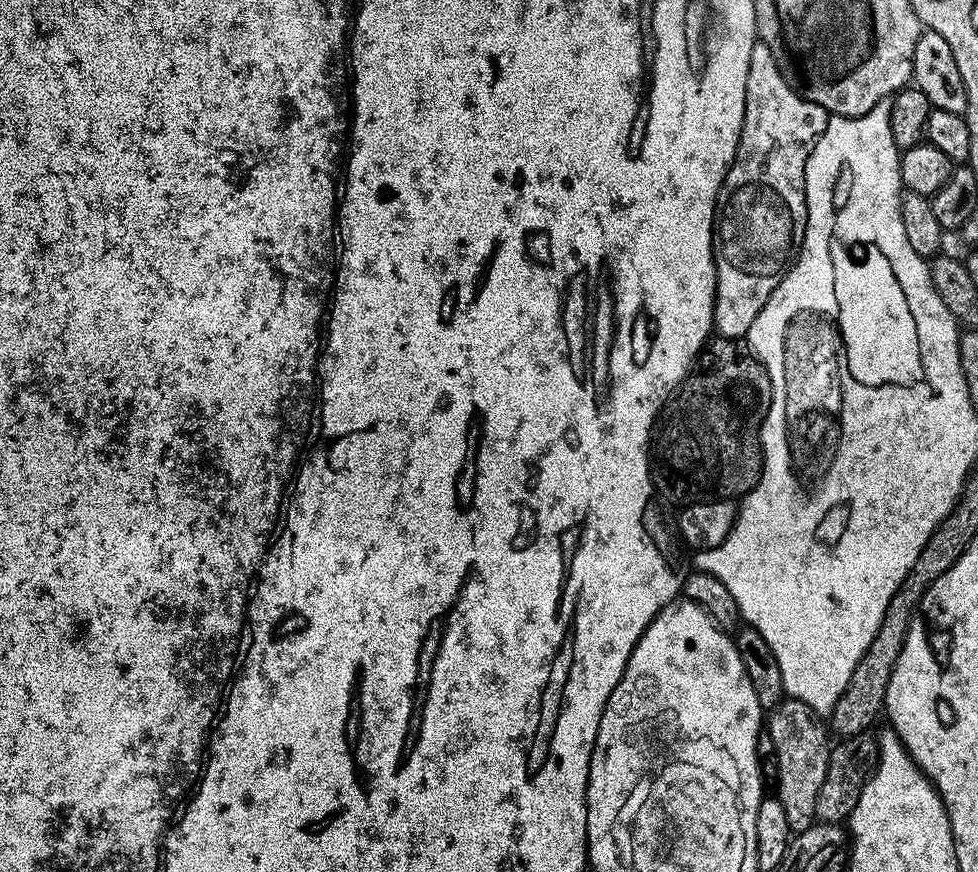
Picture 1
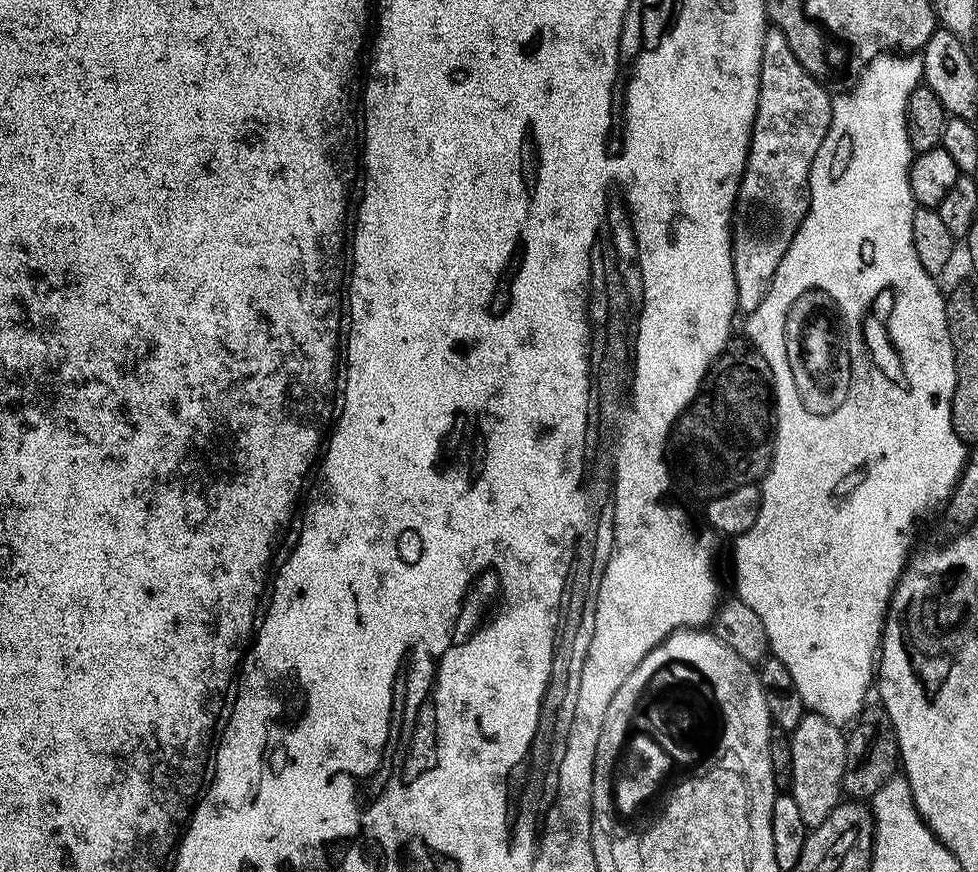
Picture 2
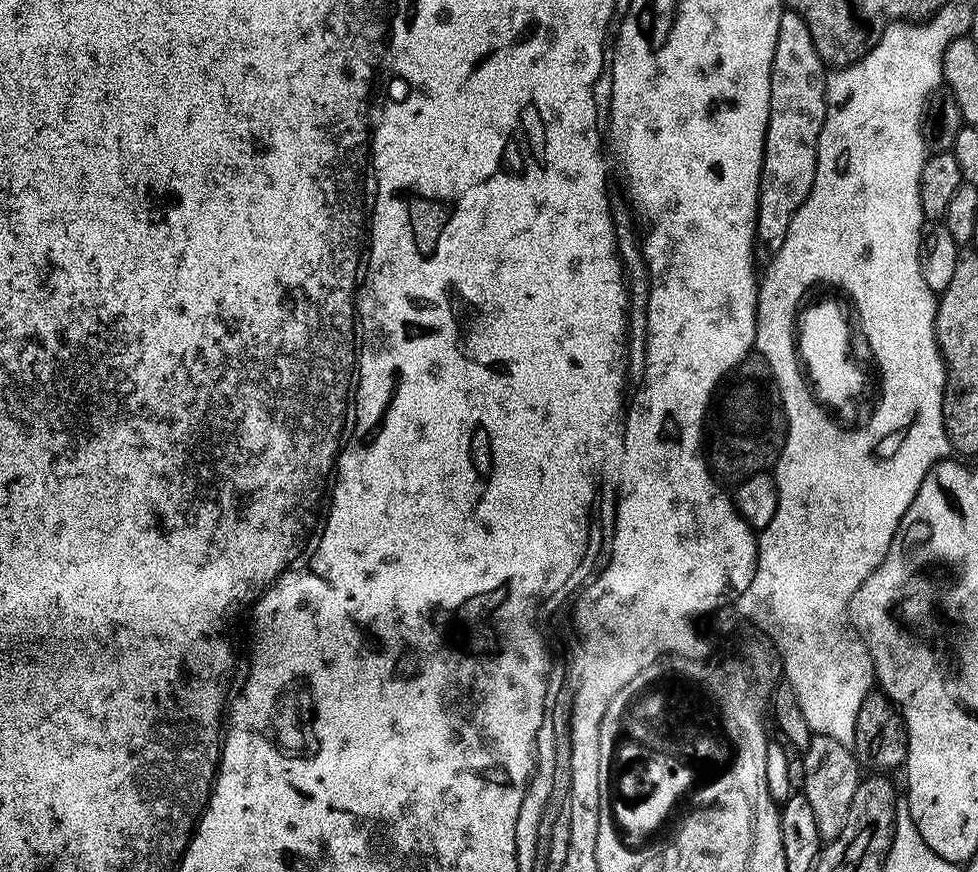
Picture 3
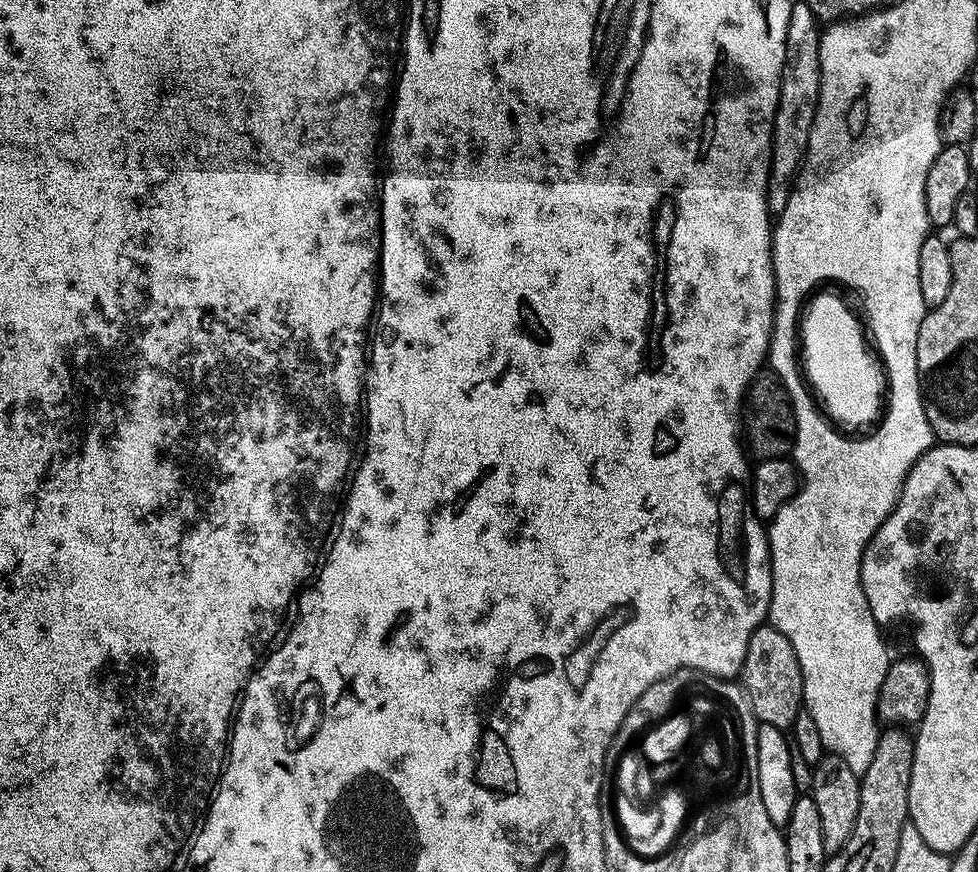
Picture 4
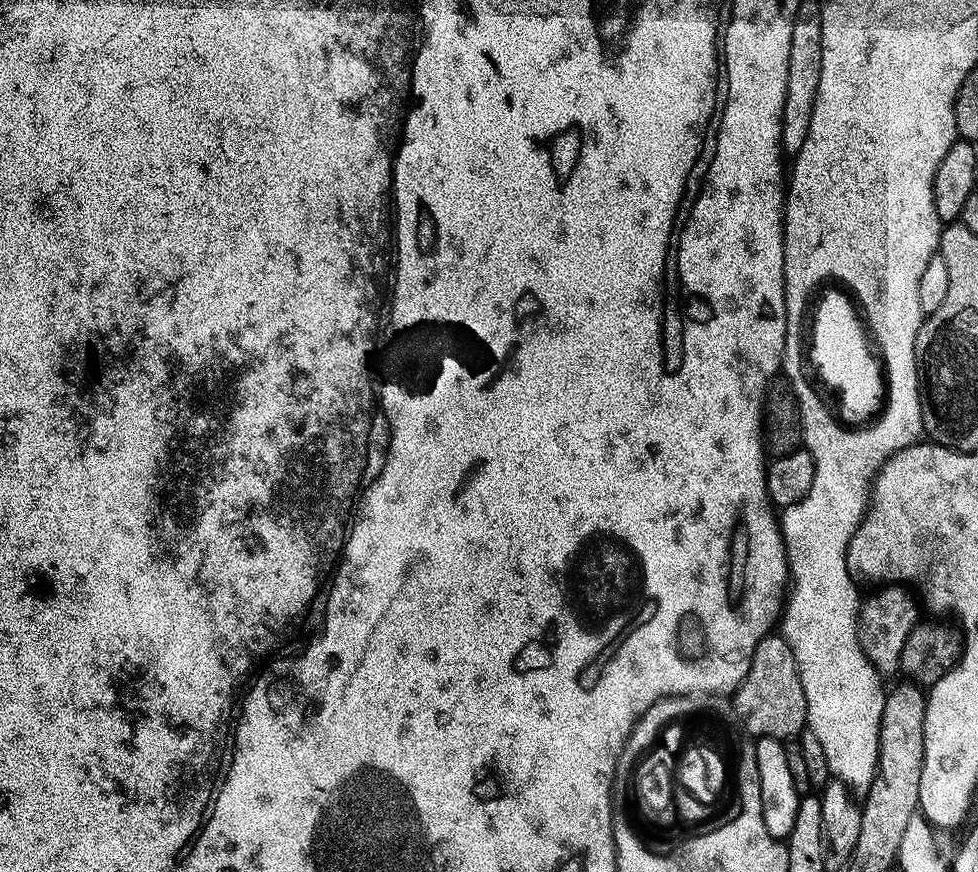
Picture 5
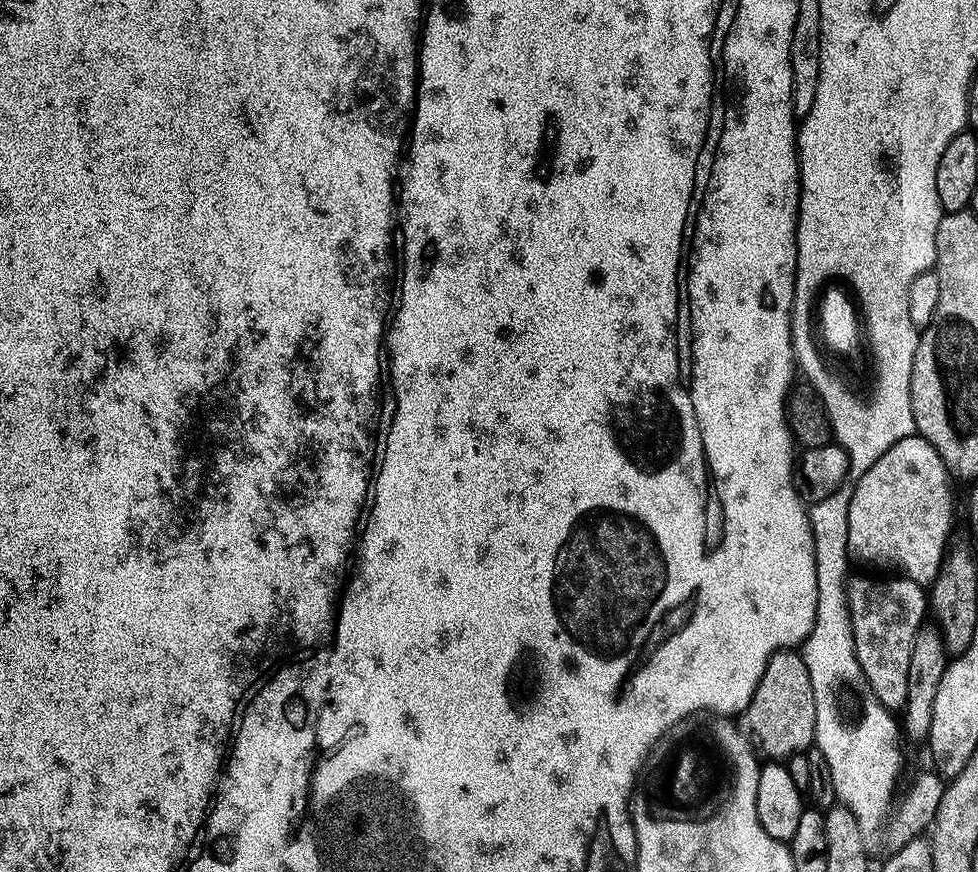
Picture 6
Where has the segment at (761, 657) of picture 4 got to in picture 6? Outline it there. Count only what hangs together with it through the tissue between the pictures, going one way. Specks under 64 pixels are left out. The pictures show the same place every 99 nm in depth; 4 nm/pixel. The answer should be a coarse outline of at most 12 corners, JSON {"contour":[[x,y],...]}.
{"contour":[[799,651],[776,652],[738,723],[765,761],[807,753],[816,699]]}

